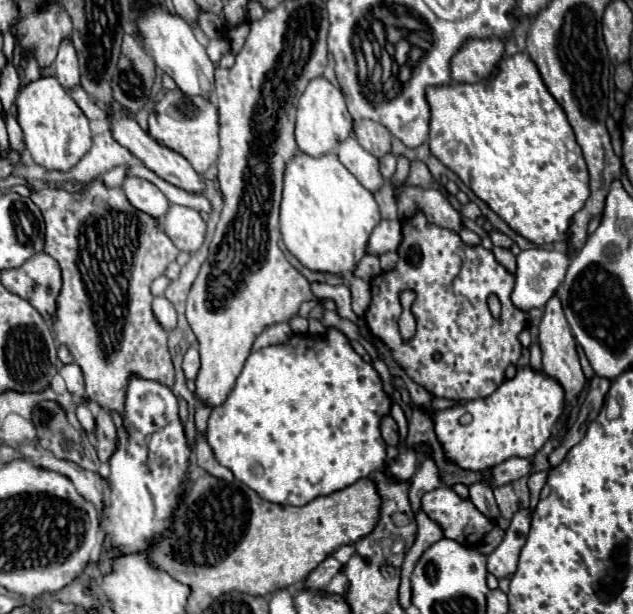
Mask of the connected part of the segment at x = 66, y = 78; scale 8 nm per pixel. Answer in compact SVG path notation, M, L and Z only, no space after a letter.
M71 38L61 40L55 64L57 64L57 80L65 90L71 90L73 86L79 84L79 62Z

